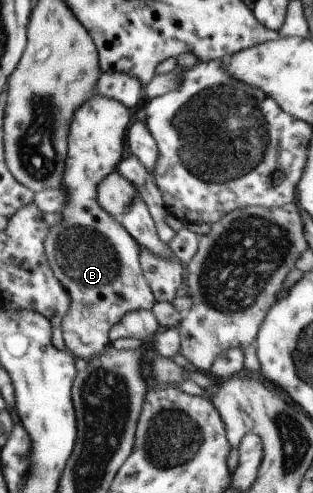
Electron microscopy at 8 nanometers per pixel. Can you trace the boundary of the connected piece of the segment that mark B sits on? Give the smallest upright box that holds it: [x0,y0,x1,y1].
[45,91,156,361]

